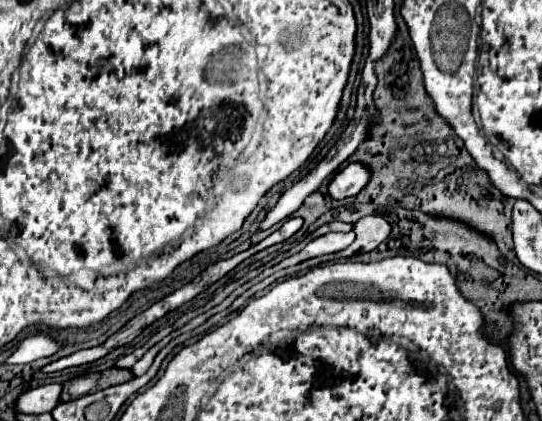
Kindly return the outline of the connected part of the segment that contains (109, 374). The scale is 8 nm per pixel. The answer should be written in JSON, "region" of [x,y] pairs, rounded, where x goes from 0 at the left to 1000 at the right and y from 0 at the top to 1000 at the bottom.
{"region":[[[207,872],[207,876],[196,876],[188,886],[188,900],[181,905],[181,924],[192,924],[192,919],[203,919],[203,914],[218,914],[218,910],[232,910],[236,900],[244,900],[247,886],[240,876],[218,876],[218,872]]]}

